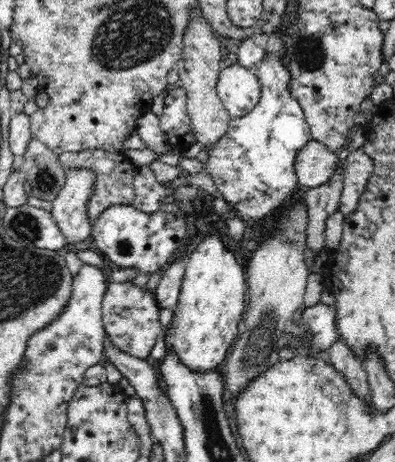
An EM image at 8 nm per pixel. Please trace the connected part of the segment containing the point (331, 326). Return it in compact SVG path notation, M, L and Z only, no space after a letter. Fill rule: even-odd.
M319 301L304 309L304 324L309 324L314 334L312 340L306 344L312 355L316 355L320 350L327 350L332 343L341 339L335 304L327 305Z

